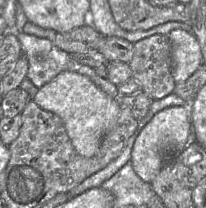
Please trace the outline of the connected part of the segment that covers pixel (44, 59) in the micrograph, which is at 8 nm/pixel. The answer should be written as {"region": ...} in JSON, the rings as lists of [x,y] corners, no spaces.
{"region":[[[19,31],[17,38],[22,55],[28,60],[26,77],[39,89],[64,71],[87,76],[98,88],[119,102],[118,88],[107,78],[96,74],[95,69],[75,61],[71,55],[58,48],[50,39],[39,38]]]}

